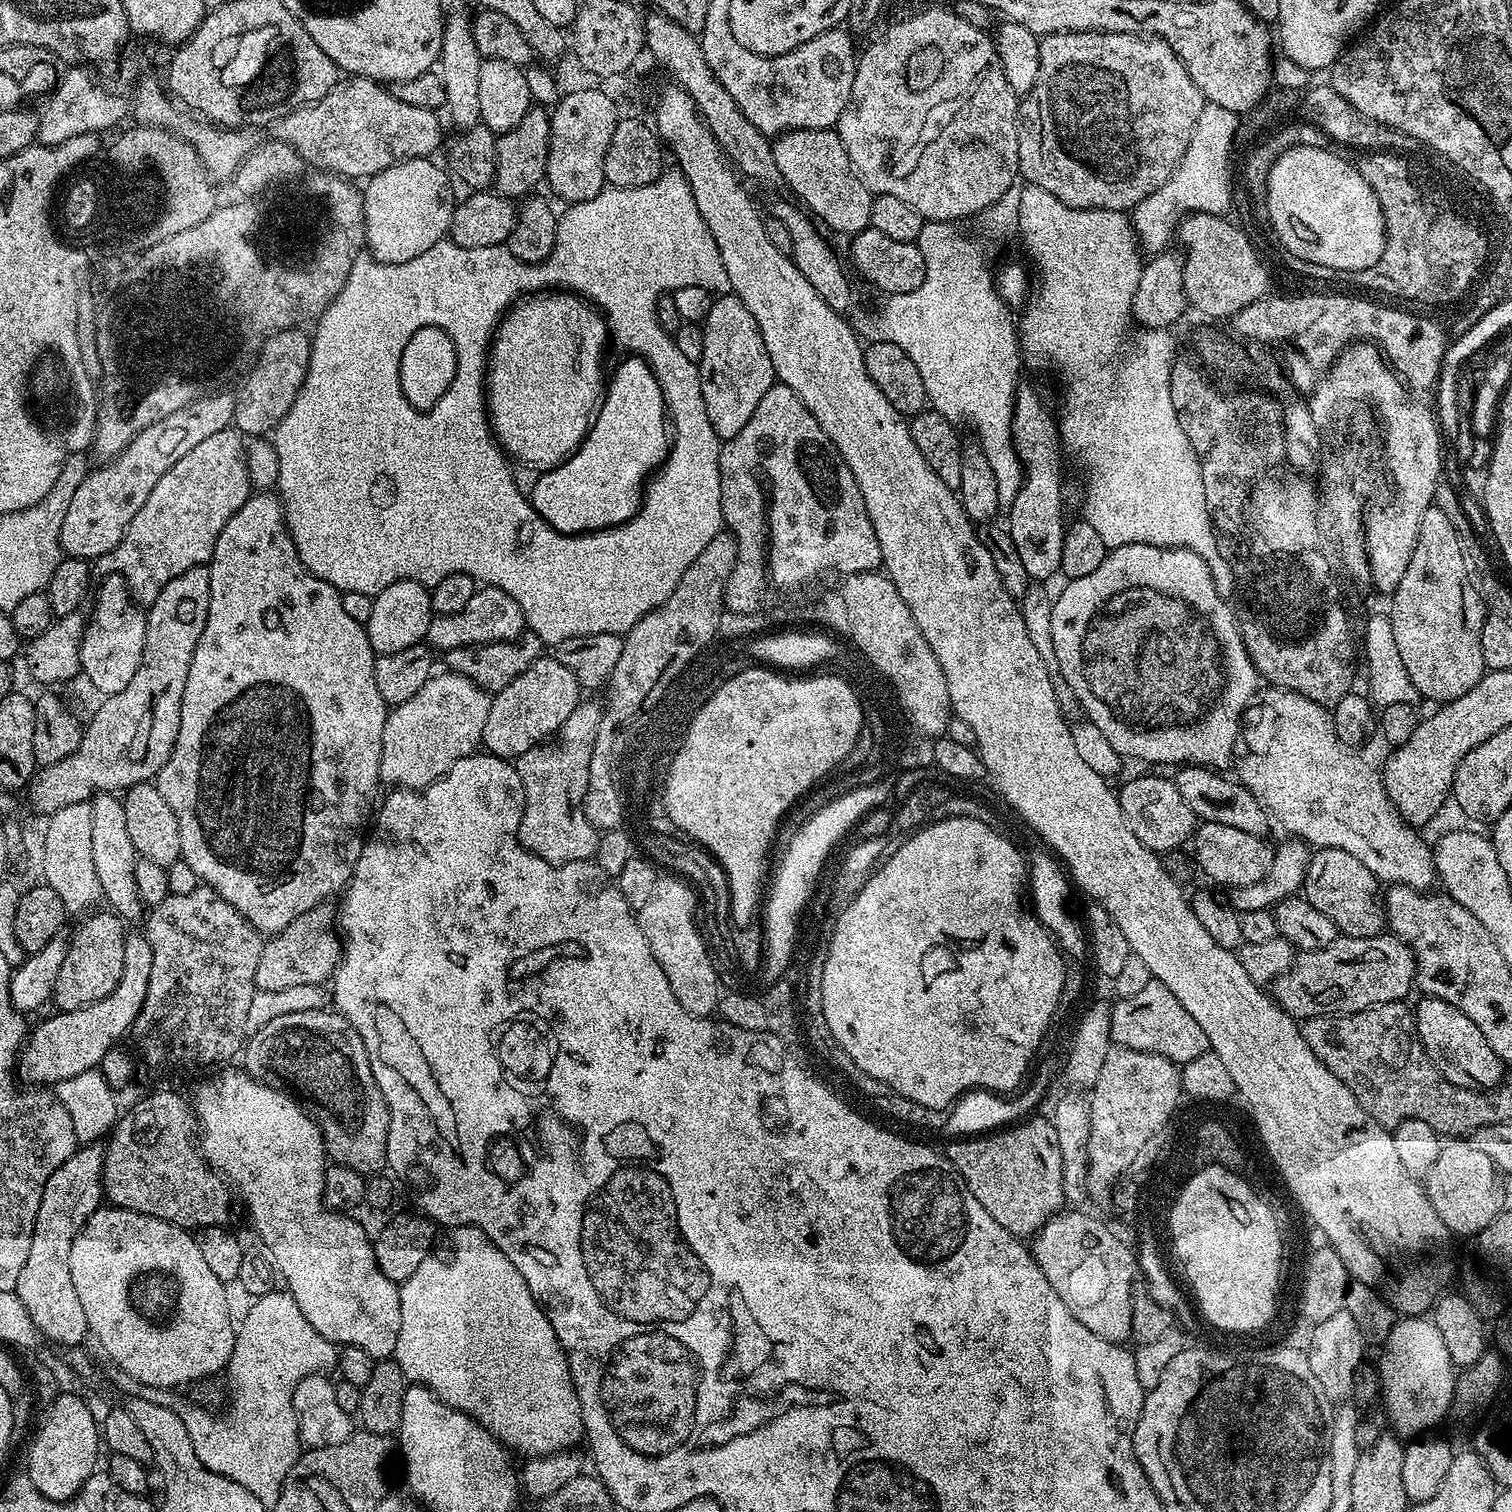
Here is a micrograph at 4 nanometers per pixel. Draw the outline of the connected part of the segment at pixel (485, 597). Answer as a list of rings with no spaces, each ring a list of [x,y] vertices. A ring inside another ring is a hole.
[[[480,586],[477,587],[474,598],[470,598],[466,610],[445,616],[433,615],[426,640],[433,649],[445,653],[462,646],[519,640],[525,631],[526,625],[522,610],[518,602],[510,598],[510,594],[506,594],[506,590],[501,588]]]

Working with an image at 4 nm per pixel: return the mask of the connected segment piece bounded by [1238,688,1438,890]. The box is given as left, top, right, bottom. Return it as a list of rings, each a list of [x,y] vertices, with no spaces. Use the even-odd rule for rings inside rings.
[[[1272,688],[1268,696],[1268,712],[1249,711],[1246,716],[1246,724],[1252,728],[1256,728],[1260,724],[1260,732],[1245,731],[1242,736],[1243,743],[1248,743],[1249,756],[1240,764],[1239,783],[1244,785],[1246,790],[1250,790],[1250,794],[1254,794],[1254,798],[1258,798],[1258,802],[1268,811],[1269,817],[1275,823],[1280,823],[1285,828],[1285,833],[1291,834],[1293,837],[1299,838],[1305,844],[1313,849],[1333,848],[1334,850],[1346,850],[1346,854],[1354,854],[1354,858],[1358,858],[1358,862],[1362,862],[1366,866],[1366,870],[1370,870],[1370,874],[1374,874],[1376,879],[1385,885],[1405,884],[1411,888],[1421,890],[1431,889],[1437,883],[1436,863],[1432,857],[1432,848],[1422,837],[1419,836],[1417,829],[1404,821],[1396,812],[1396,807],[1390,802],[1390,798],[1384,789],[1384,777],[1379,771],[1376,772],[1360,757],[1359,751],[1346,747],[1338,738],[1338,730],[1334,730],[1334,718],[1329,709],[1322,707],[1318,702],[1310,702],[1310,698],[1306,698],[1297,692],[1287,692],[1284,688]]]

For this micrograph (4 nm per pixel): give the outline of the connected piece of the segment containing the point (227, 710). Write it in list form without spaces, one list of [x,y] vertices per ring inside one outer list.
[[[260,490],[249,496],[230,522],[222,526],[207,570],[210,574],[210,606],[206,626],[202,638],[198,638],[194,658],[190,658],[190,674],[186,674],[186,690],[182,690],[178,738],[154,783],[162,798],[170,802],[174,818],[178,818],[178,830],[182,830],[180,854],[190,870],[194,870],[207,887],[222,894],[222,898],[226,898],[226,902],[230,902],[230,906],[234,906],[234,910],[245,916],[260,933],[275,934],[290,926],[294,918],[306,914],[306,910],[314,910],[314,906],[331,901],[335,892],[336,895],[343,893],[348,887],[364,849],[366,829],[377,803],[376,791],[382,788],[382,730],[390,708],[382,694],[378,694],[378,682],[374,682],[374,662],[378,654],[370,646],[367,627],[354,622],[354,618],[349,618],[346,610],[342,610],[341,592],[318,579],[300,561],[288,525],[284,523],[284,505],[279,495]]]

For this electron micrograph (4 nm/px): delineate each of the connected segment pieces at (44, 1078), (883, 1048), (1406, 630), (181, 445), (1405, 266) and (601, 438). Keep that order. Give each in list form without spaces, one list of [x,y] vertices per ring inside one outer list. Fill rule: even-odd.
[[[129,931],[124,938],[124,949],[122,950],[122,978],[118,978],[118,986],[114,986],[114,990],[110,994],[106,994],[106,998],[102,998],[98,1002],[94,1002],[90,1006],[82,1006],[78,1010],[73,1012],[62,1012],[57,1011],[56,1016],[48,1016],[36,1029],[29,1031],[27,1033],[24,1047],[20,1050],[20,1055],[18,1057],[18,1072],[21,1077],[25,1076],[25,1081],[31,1082],[36,1086],[55,1086],[60,1084],[66,1078],[72,1078],[74,1074],[83,1074],[88,1068],[96,1068],[97,1066],[103,1065],[104,1055],[107,1052],[113,1051],[117,1047],[116,1039],[119,1038],[123,1032],[127,1033],[131,1029],[132,1023],[136,1020],[136,1015],[142,1010],[142,1002],[146,998],[146,988],[150,986],[150,962],[152,961],[152,955],[150,954],[150,946],[148,945],[147,935],[141,934],[140,936],[136,932]]]
[[[966,815],[940,820],[937,824],[927,825],[911,833],[905,839],[908,841],[872,872],[846,910],[835,917],[836,929],[832,928],[830,932],[828,957],[825,959],[824,1007],[832,1031],[836,1032],[848,1052],[856,1057],[861,1068],[866,1068],[881,1080],[887,1080],[892,1087],[904,1092],[905,1098],[911,1102],[926,1107],[947,1109],[969,1090],[1006,1088],[1015,1084],[1017,1078],[1029,1075],[1033,1060],[1041,1051],[1040,1043],[1048,1027],[1054,1023],[1063,990],[1065,957],[1057,947],[1056,940],[1026,903],[1025,853],[1020,853],[1002,833],[995,832],[990,825],[988,820],[975,820]]]
[[[1434,506],[1422,514],[1418,538],[1410,566],[1402,574],[1396,591],[1391,593],[1390,615],[1394,643],[1410,674],[1410,682],[1426,701],[1447,702],[1462,698],[1484,676],[1482,622],[1486,609],[1468,577],[1464,550],[1450,518]]]
[[[205,394],[188,404],[182,410],[177,410],[169,417],[162,418],[161,421],[154,422],[147,426],[127,444],[127,446],[111,460],[101,463],[100,468],[93,467],[89,471],[88,477],[74,490],[74,499],[70,502],[66,510],[66,519],[62,522],[62,534],[60,535],[60,546],[65,557],[76,556],[80,560],[89,562],[99,561],[101,556],[107,556],[122,542],[130,522],[134,519],[134,514],[142,510],[146,503],[146,498],[154,491],[154,486],[158,486],[158,478],[178,462],[178,458],[185,456],[189,450],[194,450],[198,442],[210,438],[210,434],[218,434],[218,430],[229,427],[233,423],[236,415],[236,396],[220,396],[224,394]]]
[[[1381,150],[1373,151],[1371,154],[1364,154],[1361,160],[1355,161],[1356,168],[1362,174],[1362,178],[1366,178],[1366,182],[1370,182],[1370,190],[1374,190],[1374,194],[1378,198],[1378,202],[1382,208],[1382,214],[1384,215],[1384,230],[1386,236],[1386,246],[1382,250],[1382,258],[1378,258],[1375,269],[1379,272],[1379,275],[1388,280],[1388,292],[1396,294],[1397,292],[1404,295],[1408,300],[1421,300],[1424,304],[1449,304],[1456,302],[1456,293],[1461,292],[1464,286],[1468,284],[1468,280],[1474,282],[1481,275],[1480,272],[1486,266],[1486,261],[1489,259],[1484,254],[1484,242],[1481,240],[1480,233],[1476,232],[1474,228],[1468,227],[1468,224],[1464,224],[1463,220],[1457,220],[1454,216],[1439,215],[1437,217],[1430,213],[1429,208],[1424,208],[1423,204],[1420,204],[1419,199],[1414,195],[1414,190],[1411,185],[1408,184],[1407,173],[1404,170],[1404,163],[1402,160],[1403,155],[1396,158],[1390,157],[1382,153]]]
[[[633,356],[627,359],[615,370],[613,378],[611,375],[602,410],[583,443],[563,464],[543,471],[530,491],[532,507],[557,532],[581,535],[603,531],[631,520],[643,503],[647,480],[667,459],[670,434],[661,387],[652,368],[643,359]]]

